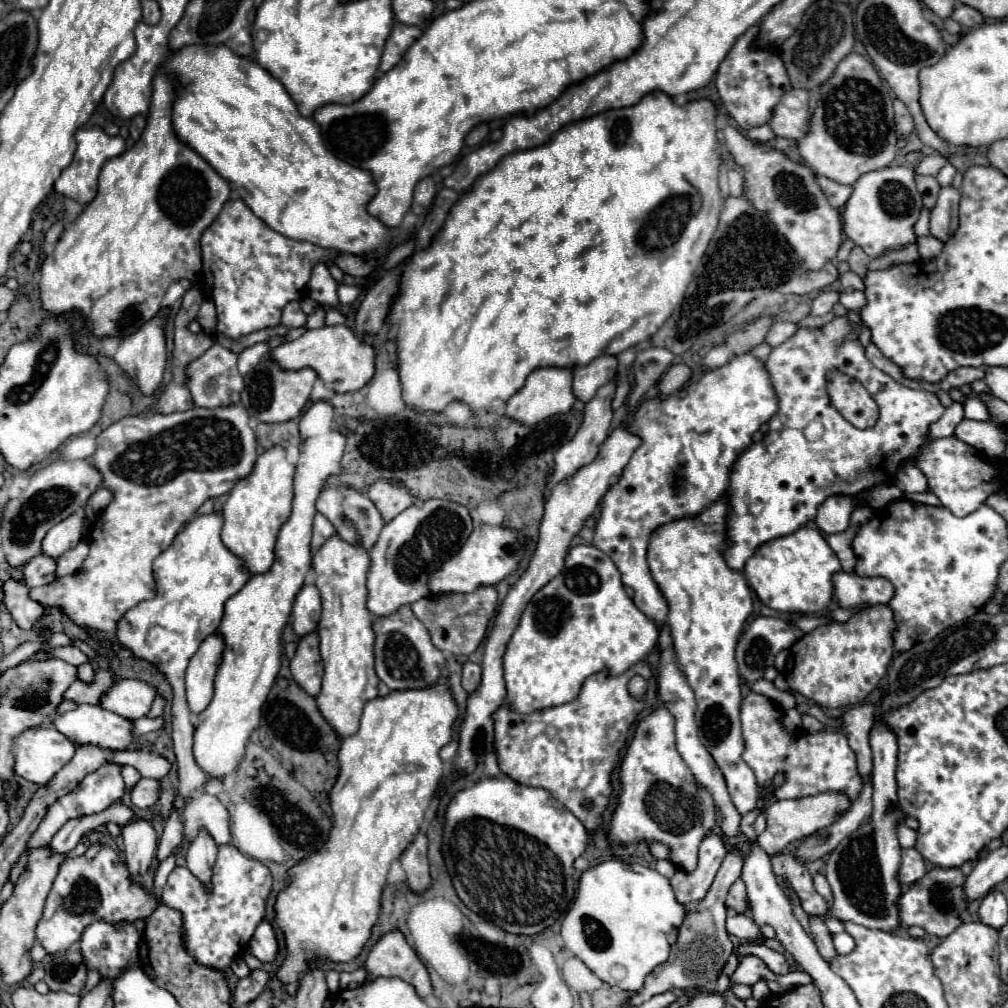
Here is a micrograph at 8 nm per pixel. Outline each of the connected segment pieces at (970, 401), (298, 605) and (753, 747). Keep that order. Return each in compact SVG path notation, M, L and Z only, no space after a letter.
M969 396L965 402L963 402L963 408L965 408L965 418L973 418L973 420L989 420L989 412L985 410L985 404L977 398L977 396Z
M305 584L293 602L293 630L305 636L317 628L317 618L321 618L321 598L315 584Z
M751 692L741 704L741 734L745 742L743 760L757 776L757 784L761 786L777 770L785 770L785 786L777 790L775 798L803 798L809 794L819 794L821 790L845 790L853 800L859 796L863 788L863 780L857 774L855 752L849 748L845 734L841 732L785 732L781 726L781 710L769 698Z

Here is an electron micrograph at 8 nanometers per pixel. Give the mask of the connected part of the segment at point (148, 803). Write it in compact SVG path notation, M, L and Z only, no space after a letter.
M141 778L139 784L131 790L131 802L133 802L133 806L141 808L141 810L151 808L159 800L159 790L161 790L159 780Z

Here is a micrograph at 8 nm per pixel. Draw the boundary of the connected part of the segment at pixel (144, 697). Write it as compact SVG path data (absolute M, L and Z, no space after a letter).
M119 680L101 696L101 708L137 720L149 714L155 696L157 690L143 680Z

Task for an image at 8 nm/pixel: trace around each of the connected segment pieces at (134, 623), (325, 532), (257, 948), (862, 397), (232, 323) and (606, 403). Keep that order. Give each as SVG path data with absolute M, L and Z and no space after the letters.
M221 512L195 516L173 540L173 544L163 550L153 562L153 574L157 582L157 596L153 600L139 602L131 608L117 624L117 638L135 656L153 664L163 672L173 690L171 706L172 741L179 764L179 794L193 794L193 802L185 806L183 822L189 840L197 836L197 830L209 830L217 844L229 844L229 812L219 802L217 796L205 792L207 774L195 764L193 758L193 718L187 708L185 692L185 670L189 658L197 652L197 646L213 634L223 618L225 602L245 586L249 580L249 570L245 570L243 560L229 552L221 542Z
M317 514L313 520L313 542L311 542L313 550L321 548L333 534L335 534L335 526L323 514Z
M263 920L263 922L257 926L255 934L251 936L251 940L249 940L249 952L251 952L253 956L257 956L263 964L273 962L273 960L277 958L277 954L279 954L277 934L275 934L273 926L271 926L267 920Z
M831 372L827 376L827 390L833 406L855 428L866 429L876 424L878 406L871 396L867 396L867 390L857 380L851 380L841 372Z
M243 200L225 202L221 222L217 216L205 230L201 250L205 256L203 288L217 306L217 332L229 338L241 338L263 328L279 326L283 306L303 296L309 270L317 262L333 264L329 250L291 240L271 230Z
M615 378L615 380L611 380L609 384L601 386L601 388L597 390L597 394L587 402L587 406L585 406L585 418L583 418L581 430L575 434L575 438L573 438L569 444L565 444L565 446L561 446L561 450L557 450L557 458L555 458L555 472L553 472L553 476L549 478L549 482L547 482L545 496L549 496L549 490L551 490L557 482L561 482L563 478L567 478L569 474L573 474L575 470L579 470L581 466L589 464L589 462L597 456L599 444L607 438L609 428L611 428L611 418L613 418L611 402L613 402L613 398L615 398L615 390L617 390L617 378Z

